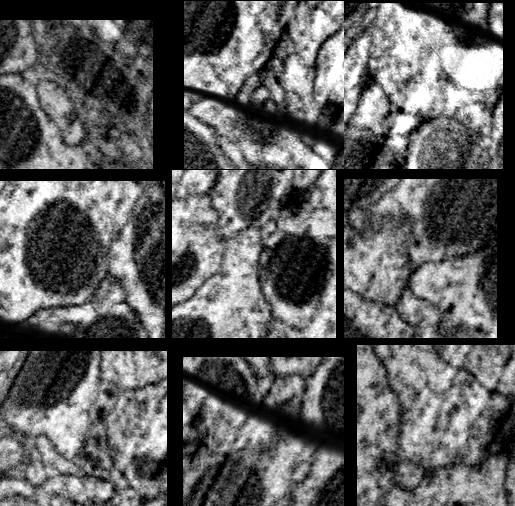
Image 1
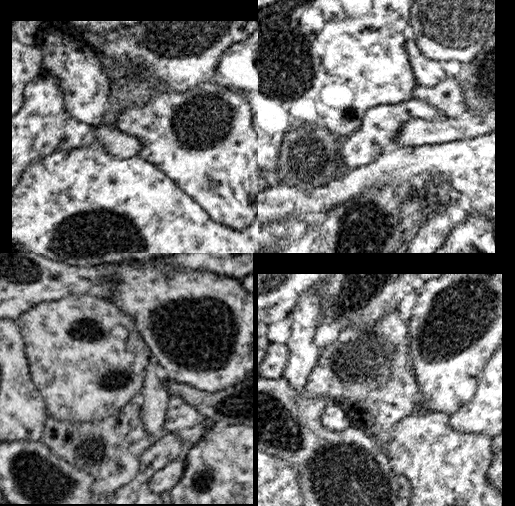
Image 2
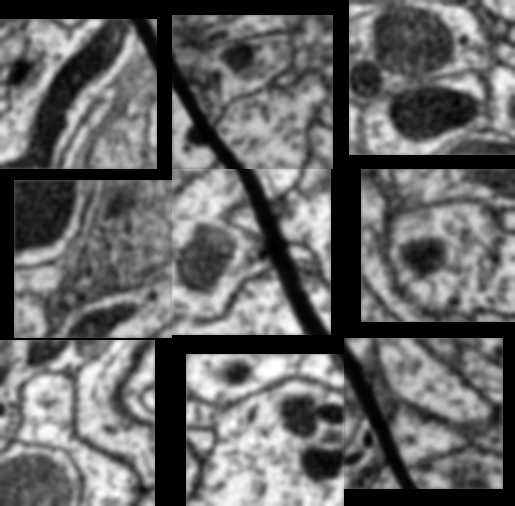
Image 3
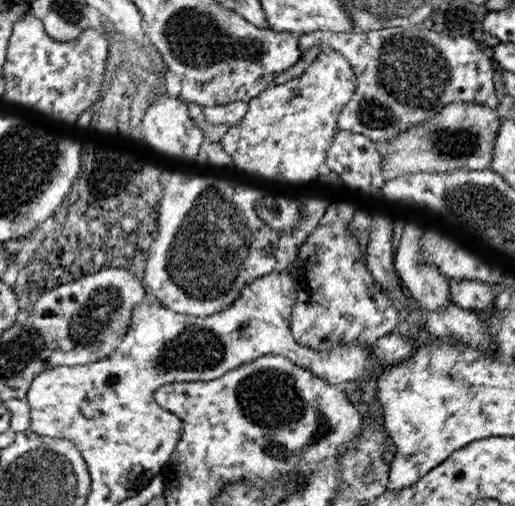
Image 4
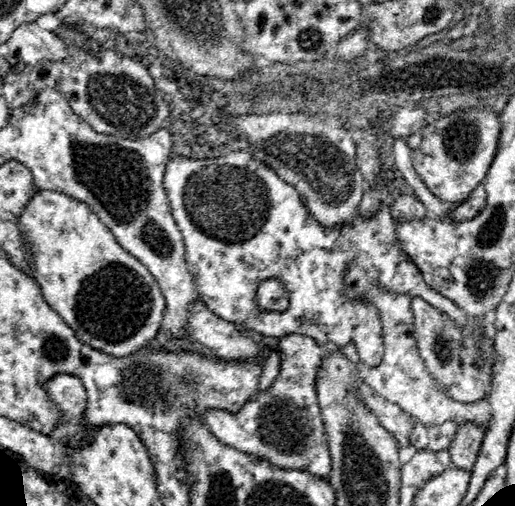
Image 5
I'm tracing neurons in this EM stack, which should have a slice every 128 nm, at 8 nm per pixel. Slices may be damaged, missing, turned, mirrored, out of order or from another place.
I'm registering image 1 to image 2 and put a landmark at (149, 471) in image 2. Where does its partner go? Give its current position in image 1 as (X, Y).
(44, 474)

